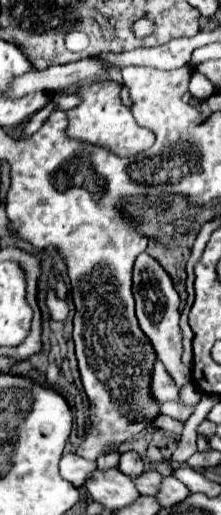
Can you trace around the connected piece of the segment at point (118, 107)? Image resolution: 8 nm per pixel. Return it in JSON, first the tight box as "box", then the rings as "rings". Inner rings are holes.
{"box":[65,79,153,157],"rings":[[[101,79],[101,83],[89,83],[89,87],[81,87],[81,91],[77,91],[81,103],[67,111],[69,127],[65,135],[69,135],[69,139],[77,139],[93,147],[105,147],[113,151],[117,157],[135,157],[147,151],[153,145],[153,133],[149,129],[139,127],[133,121],[133,115],[121,103],[119,93],[121,93],[121,85],[109,79]]]}

